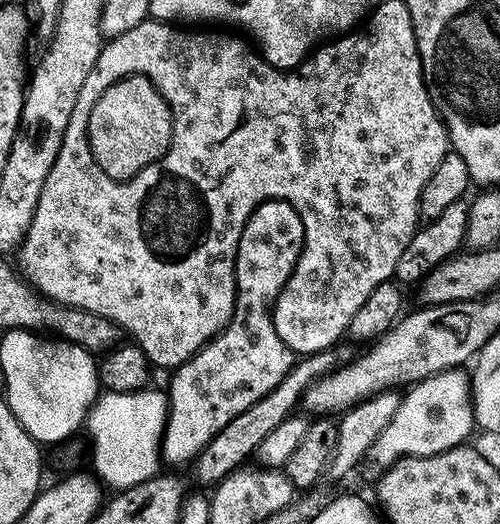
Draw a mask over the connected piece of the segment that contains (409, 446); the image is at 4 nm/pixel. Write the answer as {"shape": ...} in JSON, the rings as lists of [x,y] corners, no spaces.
{"shape":[[[467,369],[443,370],[405,390],[408,391],[403,391],[394,420],[382,428],[382,436],[374,440],[368,453],[367,465],[372,465],[376,472],[389,470],[397,458],[434,456],[465,445],[476,426],[472,411],[472,380]]]}

